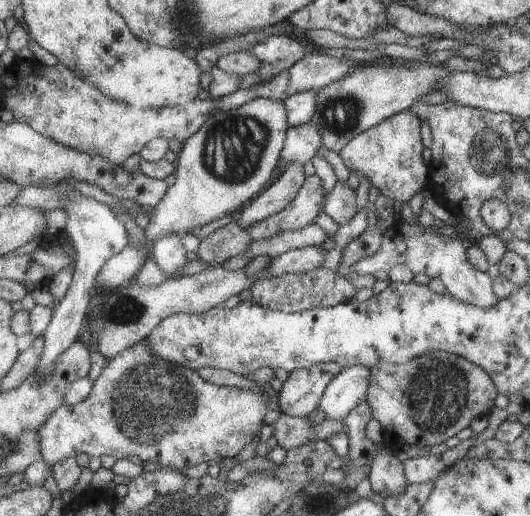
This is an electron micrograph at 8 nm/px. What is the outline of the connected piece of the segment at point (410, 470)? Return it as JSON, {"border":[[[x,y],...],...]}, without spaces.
{"border":[[[429,453],[403,461],[403,472],[408,484],[432,482],[446,469],[440,455]]]}

